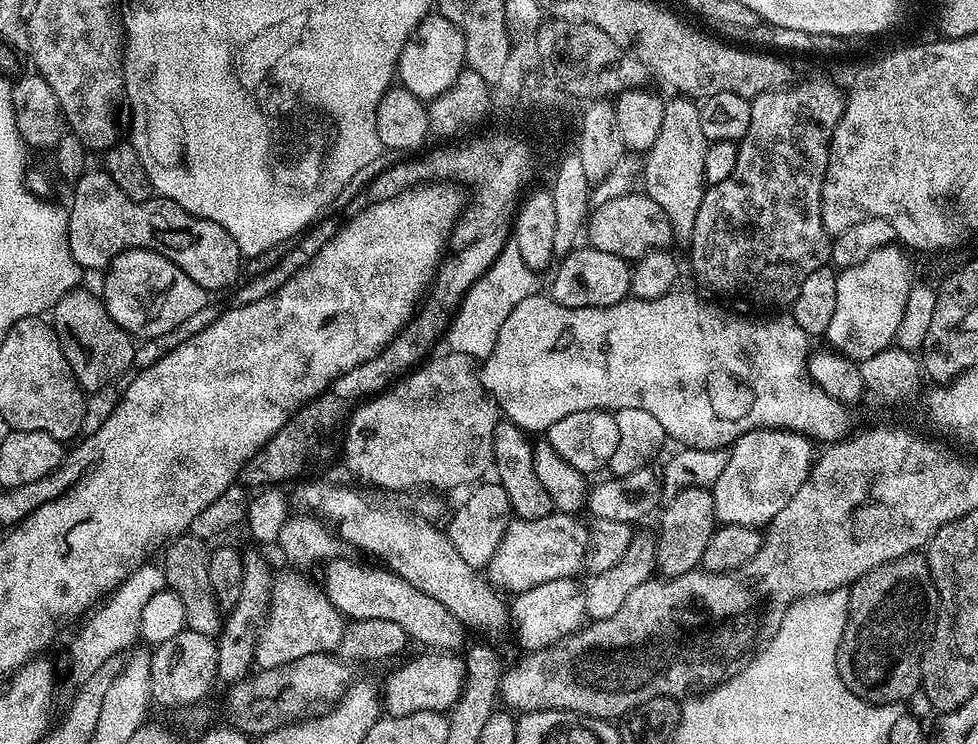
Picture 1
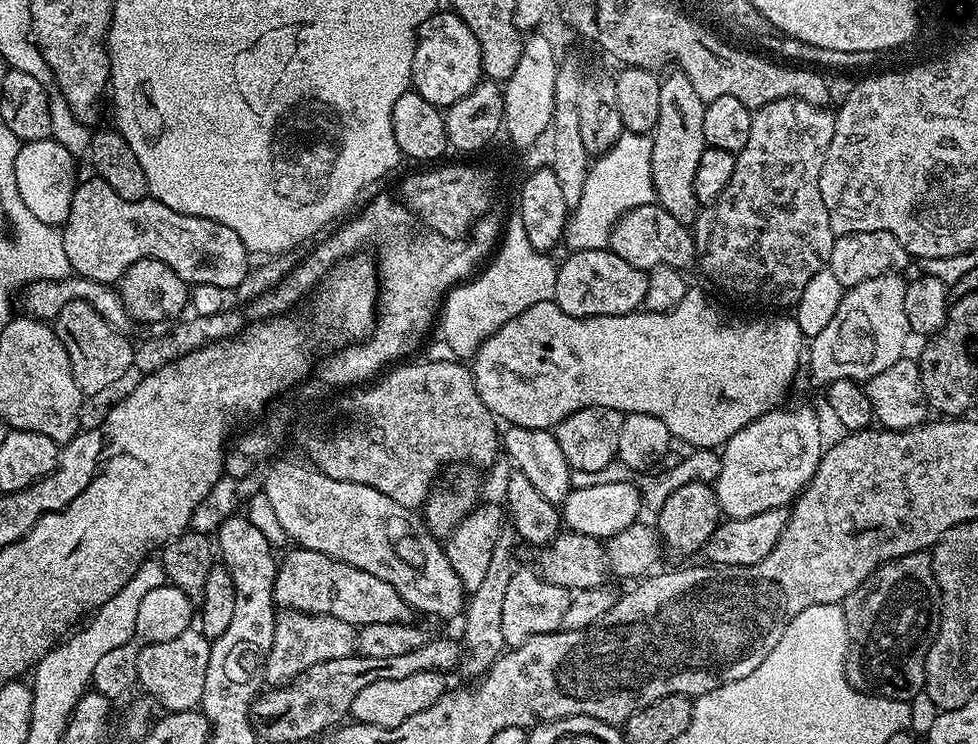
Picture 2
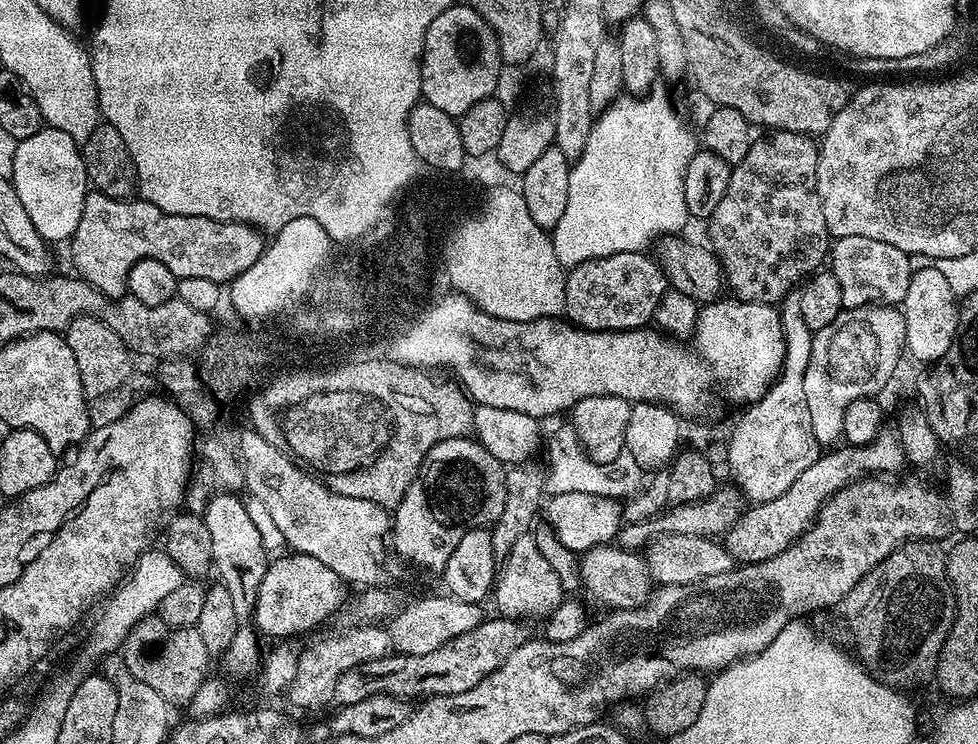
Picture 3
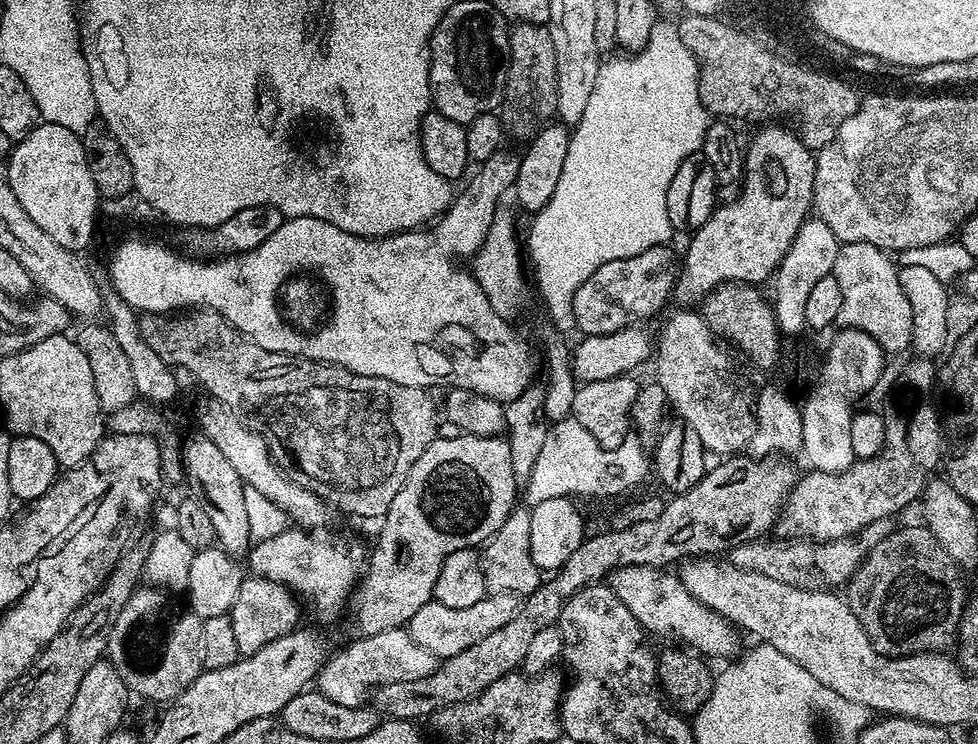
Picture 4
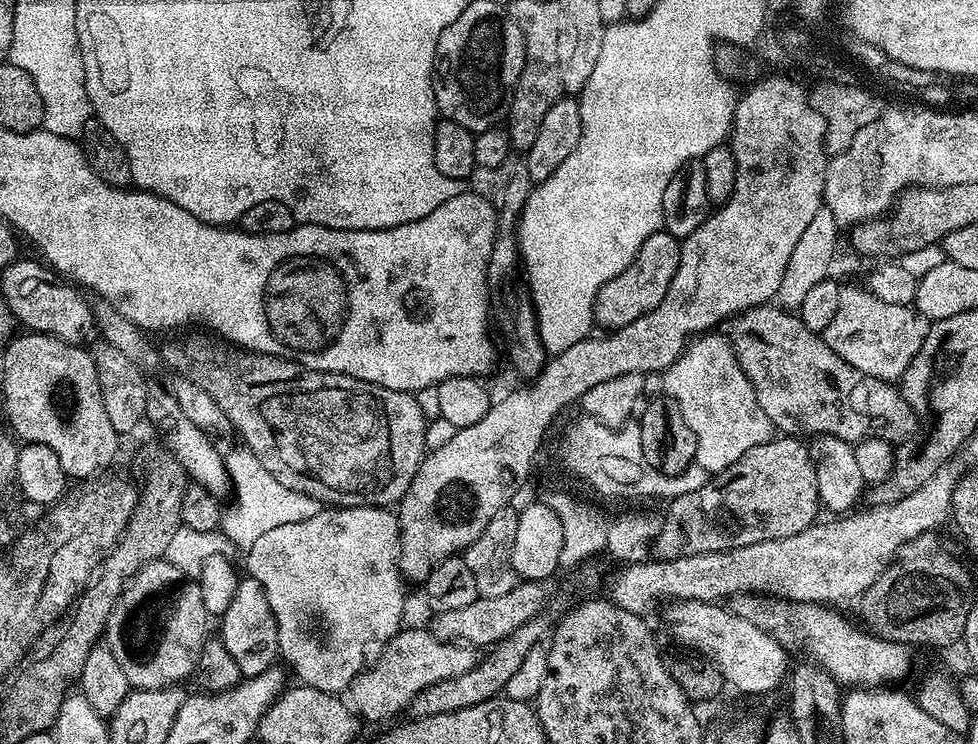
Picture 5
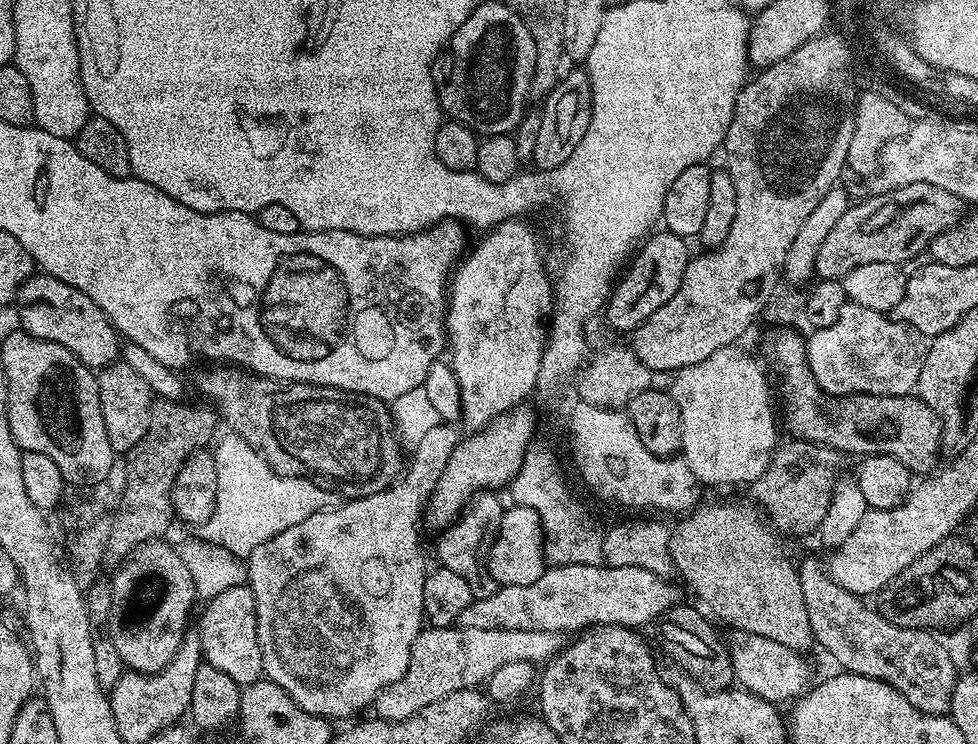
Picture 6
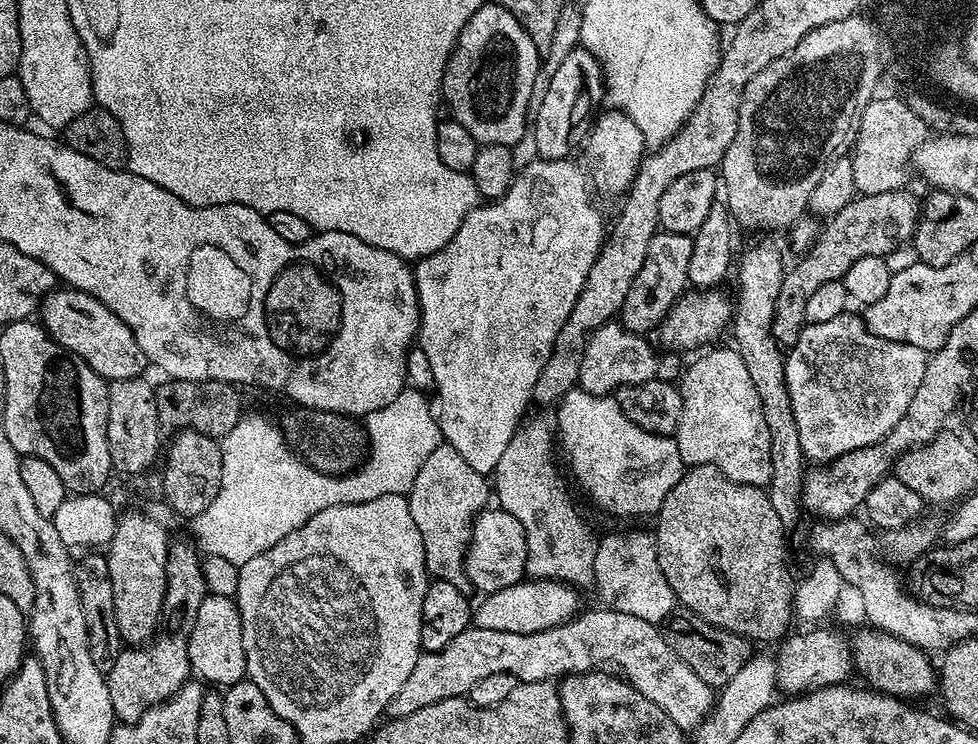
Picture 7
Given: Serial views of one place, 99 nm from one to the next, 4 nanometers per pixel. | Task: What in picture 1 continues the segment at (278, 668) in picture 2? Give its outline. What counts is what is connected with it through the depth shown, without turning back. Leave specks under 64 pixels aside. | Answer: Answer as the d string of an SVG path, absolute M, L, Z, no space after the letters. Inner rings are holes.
M288 571L292 572L282 573L277 580L275 577L270 584L270 595L266 601L266 615L259 625L256 637L254 664L257 669L282 666L286 662L294 662L294 658L306 658L306 654L318 654L319 652L332 654L339 649L342 642L342 634L346 627L345 617L341 616L337 608L332 605L330 598L324 593L323 587L316 585L315 588L306 577L296 573L299 571Z

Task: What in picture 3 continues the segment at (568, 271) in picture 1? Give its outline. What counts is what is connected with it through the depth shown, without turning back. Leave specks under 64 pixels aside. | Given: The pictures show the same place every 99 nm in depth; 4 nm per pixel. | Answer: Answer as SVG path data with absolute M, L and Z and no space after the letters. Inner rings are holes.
M647 251L619 252L587 260L571 269L564 282L567 319L587 332L629 332L651 325L658 302L670 288L664 269Z

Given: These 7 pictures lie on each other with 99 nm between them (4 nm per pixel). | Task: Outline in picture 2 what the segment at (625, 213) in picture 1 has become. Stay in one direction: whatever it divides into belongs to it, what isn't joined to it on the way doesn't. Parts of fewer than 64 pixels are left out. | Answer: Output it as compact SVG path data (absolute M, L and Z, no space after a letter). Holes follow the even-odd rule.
M656 202L638 206L620 217L620 221L612 228L610 251L618 254L618 258L623 258L625 262L630 262L630 266L646 273L661 266L688 270L691 264L693 267L697 263L696 242L689 225L674 218L674 214Z

